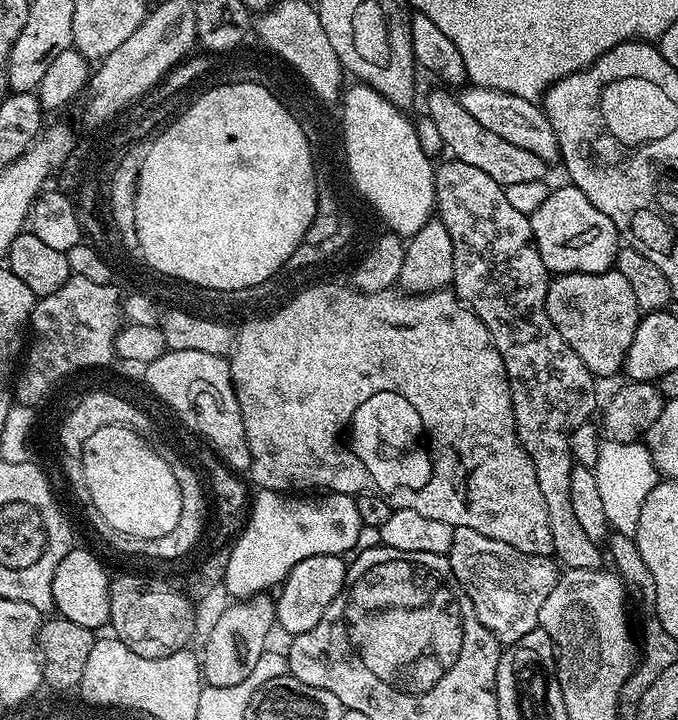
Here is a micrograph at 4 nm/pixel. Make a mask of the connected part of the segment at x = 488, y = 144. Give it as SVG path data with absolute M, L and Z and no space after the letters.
M440 91L444 92L429 94L426 116L434 122L434 126L438 126L438 134L442 134L444 148L452 151L449 153L455 159L470 162L470 166L478 166L478 170L486 170L486 174L490 174L490 178L494 178L494 182L498 182L501 186L514 182L534 182L545 179L546 164L542 158L514 146L513 143L506 142L503 138L498 138L498 135L491 130L486 130L473 115L468 114L460 105L459 99L448 93L451 91Z

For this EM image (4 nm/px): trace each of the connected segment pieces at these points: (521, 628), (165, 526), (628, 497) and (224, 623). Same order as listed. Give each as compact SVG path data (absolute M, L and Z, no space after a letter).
M458 528L452 533L452 545L448 551L448 561L454 570L454 578L466 590L470 602L474 606L474 614L478 614L478 622L486 626L496 635L501 645L507 646L518 642L522 634L530 634L540 623L542 602L554 590L558 579L558 564L555 559L534 554L522 554L522 550L514 550L514 546L506 546L506 542L498 542L494 538L486 538L486 534L478 534L478 530Z
M102 426L83 446L86 484L105 524L134 538L159 538L174 529L182 507L178 482L153 445L122 426Z
M605 439L600 445L598 462L594 471L598 478L598 490L602 493L602 506L606 510L609 525L617 532L628 528L635 533L636 523L632 520L632 512L642 510L642 502L646 494L650 494L650 490L654 490L658 482L656 463L652 460L647 443L627 444Z
M257 594L237 599L217 618L204 640L202 680L209 688L236 686L242 678L250 678L250 670L269 647L268 635L276 624L276 601L271 595Z

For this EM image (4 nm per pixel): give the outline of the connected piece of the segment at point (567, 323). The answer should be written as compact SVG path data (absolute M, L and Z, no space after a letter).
M561 272L553 275L548 282L544 309L558 334L566 338L574 354L578 354L592 371L593 377L612 376L623 369L624 355L630 342L634 342L634 330L642 310L630 290L630 282L626 282L620 272Z

